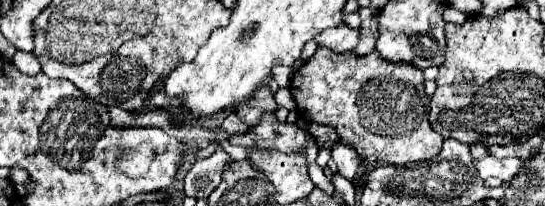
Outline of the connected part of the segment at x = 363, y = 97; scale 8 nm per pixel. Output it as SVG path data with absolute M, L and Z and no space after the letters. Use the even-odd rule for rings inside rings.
M323 46L317 48L317 52L293 74L289 88L301 118L305 118L307 122L335 126L341 140L349 142L349 146L353 146L357 154L369 160L383 160L403 166L407 162L429 160L441 150L443 138L435 130L431 130L429 98L423 86L423 70L419 70L417 66L411 66L407 62L387 62L377 52L371 52L367 56L335 54L333 50L327 50Z

